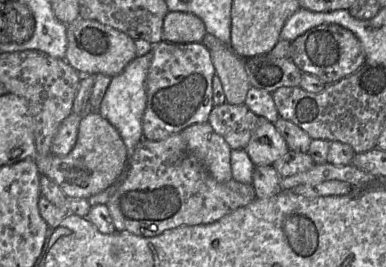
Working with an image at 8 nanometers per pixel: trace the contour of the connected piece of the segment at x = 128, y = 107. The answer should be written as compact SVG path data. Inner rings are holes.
M153 51L144 56L136 57L127 65L122 73L113 77L98 109L98 113L107 119L119 132L127 149L127 158L119 178L104 191L87 199L91 206L106 204L108 202L111 195L125 179L133 152L139 142L143 139L142 119L146 108L147 77L152 59Z

